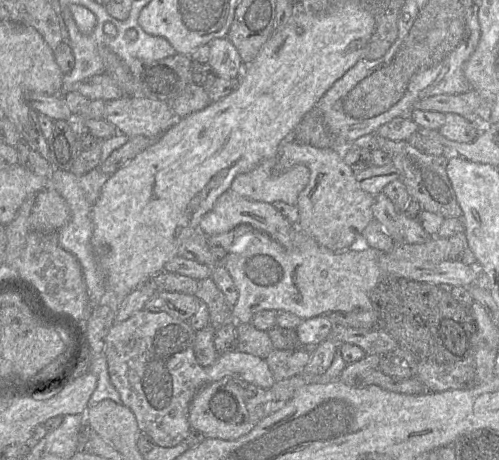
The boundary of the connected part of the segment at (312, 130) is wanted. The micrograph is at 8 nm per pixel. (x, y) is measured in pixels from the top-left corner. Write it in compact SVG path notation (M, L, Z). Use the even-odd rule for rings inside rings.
M318 106L308 111L292 132L294 140L317 148L335 148L335 140L328 131Z

